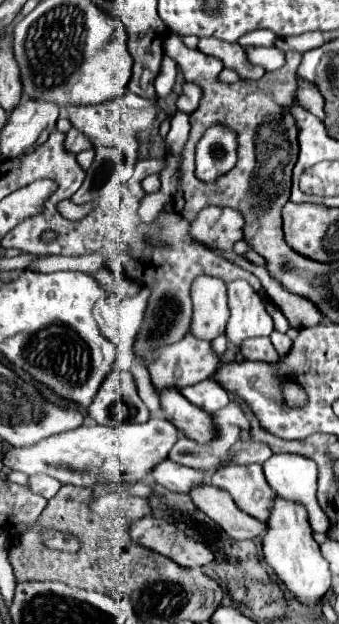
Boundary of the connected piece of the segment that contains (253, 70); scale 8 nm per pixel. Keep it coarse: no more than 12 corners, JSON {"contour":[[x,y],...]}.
{"contour":[[200,39],[198,49],[222,59],[240,79],[262,79],[238,43]]}

